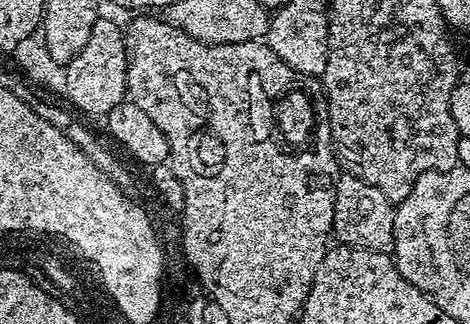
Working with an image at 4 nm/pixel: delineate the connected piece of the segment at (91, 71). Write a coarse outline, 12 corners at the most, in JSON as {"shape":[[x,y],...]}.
{"shape":[[98,18],[66,65],[63,95],[106,118],[125,103],[124,33]]}

